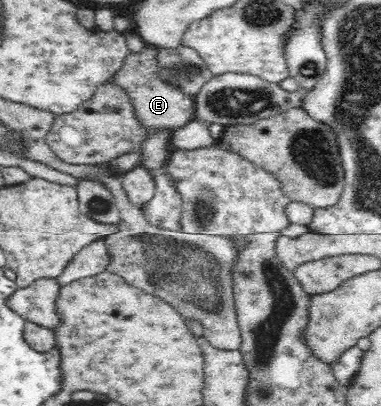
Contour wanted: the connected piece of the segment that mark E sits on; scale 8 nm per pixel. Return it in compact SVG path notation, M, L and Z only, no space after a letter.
M146 43L141 52L129 52L112 80L118 87L127 91L136 119L147 133L162 129L173 133L176 129L182 129L186 123L195 120L196 100L192 94L182 92L178 86L162 77L162 66L158 64L156 55L158 48Z

